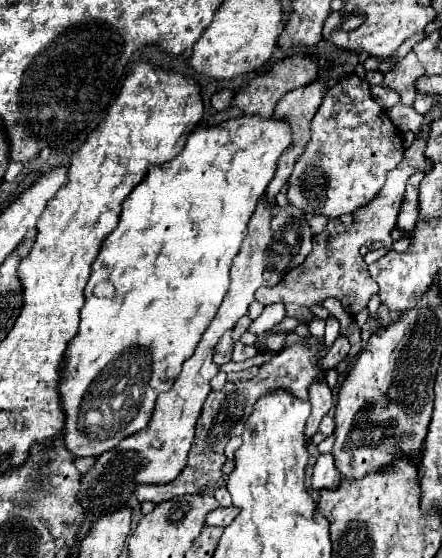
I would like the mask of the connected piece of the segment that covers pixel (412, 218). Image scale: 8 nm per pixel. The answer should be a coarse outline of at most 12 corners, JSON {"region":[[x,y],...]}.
{"region":[[417,172],[407,182],[397,228],[409,234],[417,222]]}

